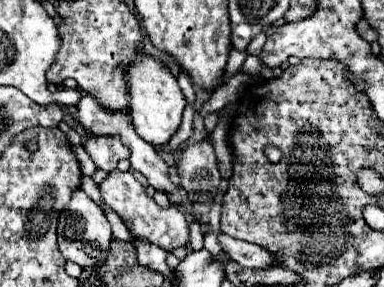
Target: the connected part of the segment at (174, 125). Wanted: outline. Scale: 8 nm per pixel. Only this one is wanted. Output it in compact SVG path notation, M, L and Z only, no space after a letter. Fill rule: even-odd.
M140 55L138 61L126 71L128 77L128 93L130 93L130 117L134 123L134 129L138 135L154 145L162 147L166 145L172 135L178 131L182 121L182 111L186 107L184 95L176 83L176 77L162 65L162 61L154 59L152 55Z

